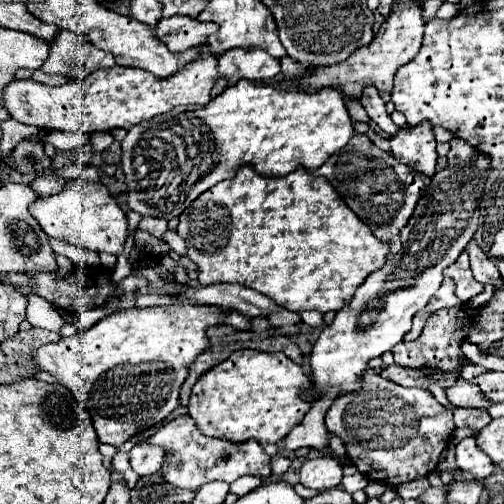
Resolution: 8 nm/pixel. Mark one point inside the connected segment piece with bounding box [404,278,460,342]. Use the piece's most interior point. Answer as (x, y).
(447, 299)

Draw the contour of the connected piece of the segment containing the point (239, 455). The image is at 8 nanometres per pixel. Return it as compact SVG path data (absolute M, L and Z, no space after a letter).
M180 416L168 424L162 424L158 432L148 438L148 444L156 444L168 450L162 466L162 476L166 482L170 482L176 488L188 488L198 490L202 484L212 480L224 480L232 484L236 478L250 474L258 478L268 478L272 474L270 456L262 450L262 446L256 440L248 440L242 444L234 444L222 438L210 438L204 436L190 416Z

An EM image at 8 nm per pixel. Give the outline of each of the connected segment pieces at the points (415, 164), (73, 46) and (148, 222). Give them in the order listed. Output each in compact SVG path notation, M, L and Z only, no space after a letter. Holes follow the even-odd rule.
M428 122L416 128L400 128L400 132L390 138L390 152L398 162L428 174L428 178L436 174L436 140Z
M60 30L50 44L50 56L42 64L42 72L48 74L62 74L72 80L82 80L94 70L114 66L114 56L102 50L96 50L96 62L92 54L92 44L84 36L76 36L68 30ZM92 60L92 64L88 64Z
M142 218L138 228L156 236L156 238L162 238L162 234L166 232L166 220L164 218Z

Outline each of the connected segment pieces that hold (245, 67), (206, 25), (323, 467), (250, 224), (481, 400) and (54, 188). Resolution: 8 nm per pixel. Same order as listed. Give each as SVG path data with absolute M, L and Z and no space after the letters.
M232 48L218 58L218 74L230 84L236 84L240 78L270 80L280 74L280 60L260 48Z
M172 16L158 22L156 32L162 42L166 42L168 50L184 52L188 48L206 44L206 38L214 34L218 26L214 22L200 22L188 16Z
M330 456L312 458L303 463L299 478L302 486L322 492L322 490L334 488L342 482L342 464Z
M252 166L238 168L236 176L222 180L180 216L178 234L188 246L188 258L198 266L198 282L202 286L218 282L238 282L258 290L290 312L318 310L338 312L354 296L356 288L386 262L388 244L380 242L352 210L342 202L326 178L312 176L298 168L284 178L260 176Z
M458 380L454 386L448 386L446 398L456 408L488 408L492 402L484 398L482 390L466 380Z
M48 174L48 176L40 176L40 178L34 178L30 182L32 190L36 190L38 198L44 198L44 196L52 196L52 194L58 194L64 186L64 178L56 178L54 174Z

